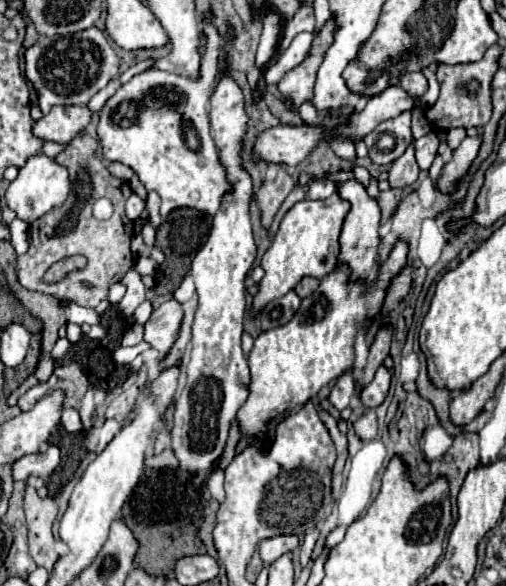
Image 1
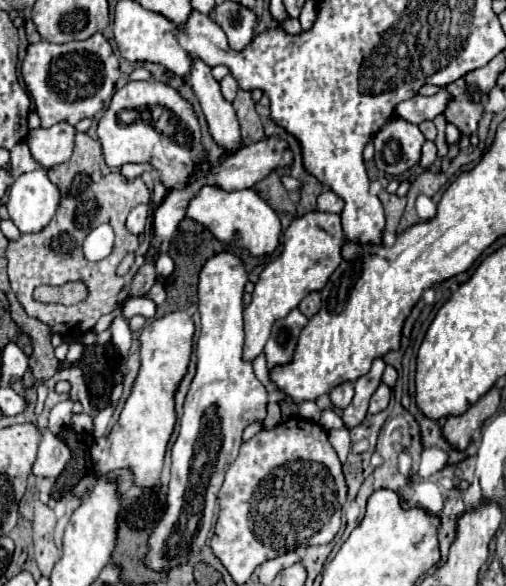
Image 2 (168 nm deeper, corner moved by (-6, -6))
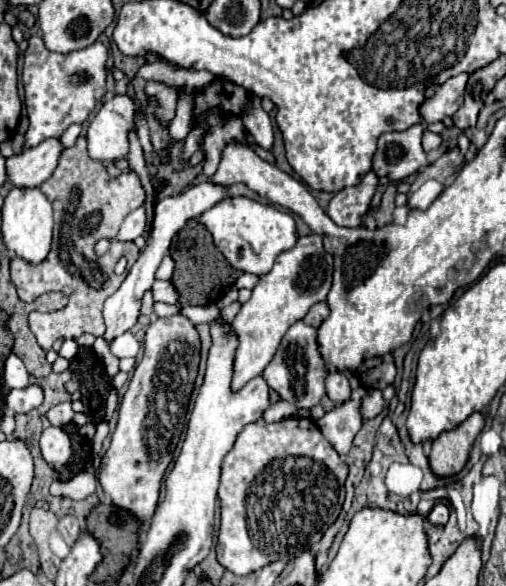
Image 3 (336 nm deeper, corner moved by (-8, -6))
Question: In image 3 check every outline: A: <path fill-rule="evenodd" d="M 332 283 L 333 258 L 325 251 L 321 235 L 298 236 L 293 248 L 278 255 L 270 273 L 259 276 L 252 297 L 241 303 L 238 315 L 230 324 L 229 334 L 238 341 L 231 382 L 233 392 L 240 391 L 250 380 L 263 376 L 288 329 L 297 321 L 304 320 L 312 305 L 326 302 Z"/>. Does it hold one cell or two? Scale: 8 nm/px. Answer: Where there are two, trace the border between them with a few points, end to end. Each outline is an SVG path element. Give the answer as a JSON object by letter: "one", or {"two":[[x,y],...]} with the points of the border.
{"A":"one"}

